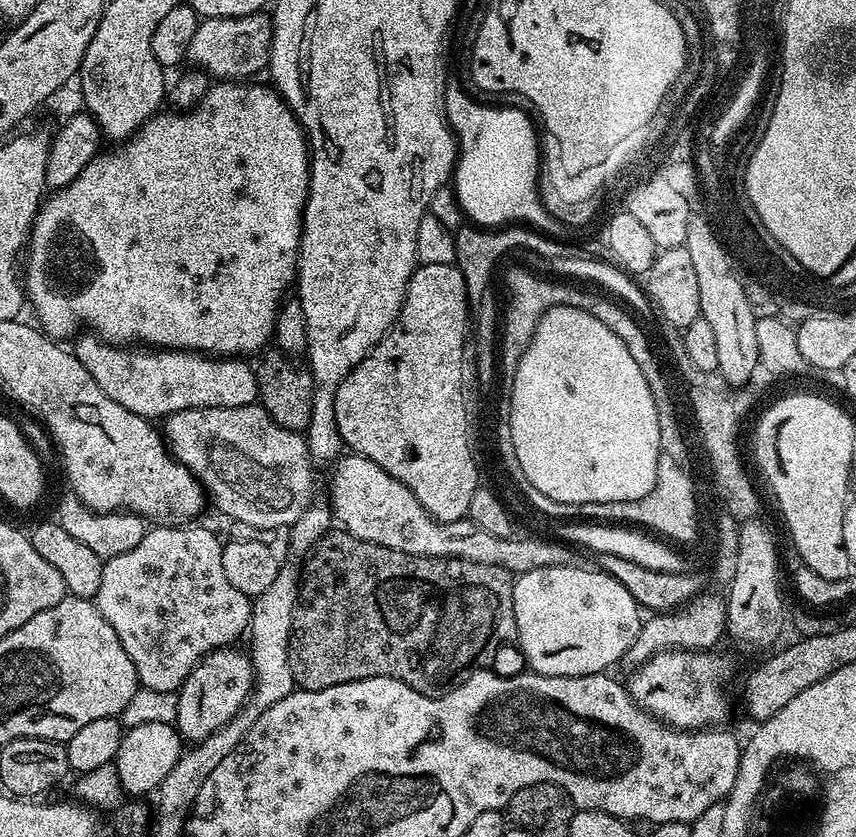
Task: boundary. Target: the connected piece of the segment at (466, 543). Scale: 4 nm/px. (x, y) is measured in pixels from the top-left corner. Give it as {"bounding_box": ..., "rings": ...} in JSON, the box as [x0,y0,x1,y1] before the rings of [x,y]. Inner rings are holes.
{"bounding_box":[330,454,569,574],"rings":[[[344,454],[335,461],[333,468],[336,469],[332,472],[332,500],[330,499],[332,515],[338,521],[339,527],[343,531],[349,532],[354,538],[374,542],[378,546],[386,546],[390,550],[402,550],[402,554],[451,556],[470,562],[502,566],[513,574],[569,563],[567,546],[555,544],[552,540],[512,540],[513,538],[508,536],[491,536],[486,534],[486,530],[482,530],[467,518],[455,520],[449,524],[438,522],[424,509],[422,502],[418,502],[418,498],[406,485],[398,482],[398,478],[386,474],[386,470],[382,470],[382,466],[378,466],[378,462],[370,462],[370,458]]]}

